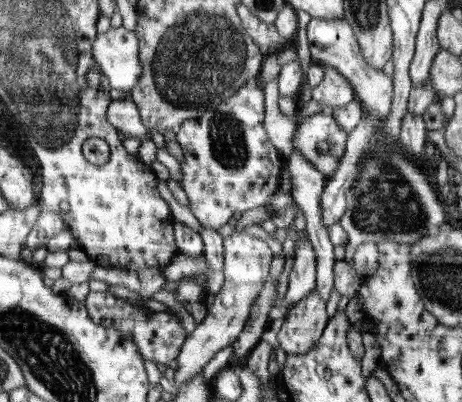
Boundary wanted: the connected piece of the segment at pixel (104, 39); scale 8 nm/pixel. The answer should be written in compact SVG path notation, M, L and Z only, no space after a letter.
M123 26L111 28L106 33L98 32L97 40L93 41L93 58L96 59L98 70L102 77L115 90L123 90L131 97L133 87L141 80L144 66L140 60L140 40L135 32L126 30Z

